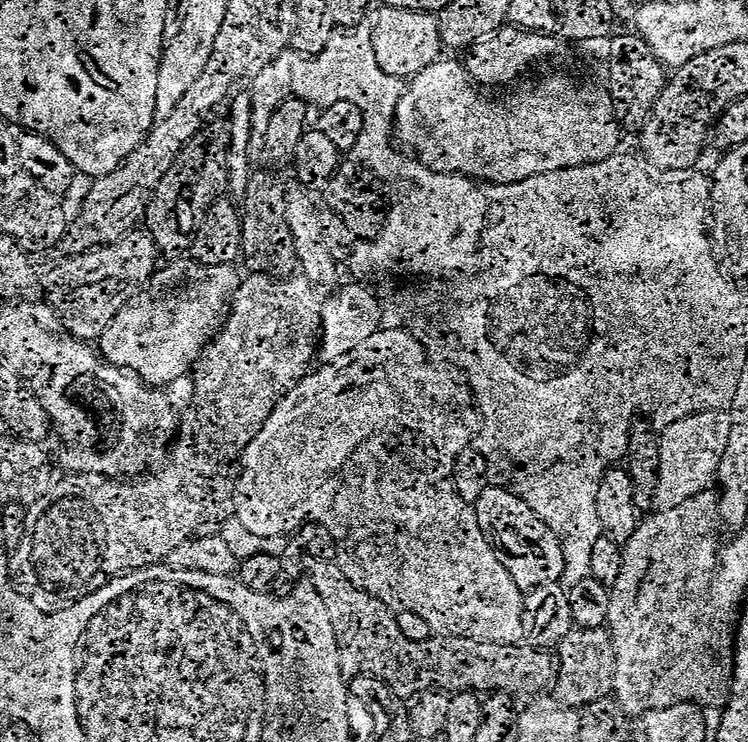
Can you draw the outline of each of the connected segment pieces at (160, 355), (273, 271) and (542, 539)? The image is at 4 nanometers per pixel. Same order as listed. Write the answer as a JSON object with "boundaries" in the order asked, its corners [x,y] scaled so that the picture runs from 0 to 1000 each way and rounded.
{"boundaries":[[[[245,348],[225,357],[226,361],[215,360],[187,398],[155,425],[152,434],[142,439],[131,460],[131,473],[146,491],[186,507],[194,518],[209,526],[218,524],[218,518],[238,516],[246,505],[247,511],[258,500],[279,460],[299,443],[299,435],[310,422],[310,403],[321,389],[324,376],[322,368],[316,368],[317,363],[309,356],[270,358],[255,348]]],[[[338,230],[332,249],[326,253],[324,274],[324,341],[325,354],[332,354],[330,365],[337,369],[357,369],[370,375],[389,375],[397,371],[393,315],[388,313],[388,299],[382,294],[382,261],[385,253],[366,232]]],[[[654,655],[634,683],[639,693],[639,709],[644,709],[647,724],[658,732],[671,763],[682,768],[682,779],[687,779],[697,798],[705,801],[715,792],[747,788],[753,783],[757,752],[751,730],[741,720],[741,714],[735,714],[735,709],[730,709],[730,704],[725,704],[725,698],[719,698],[719,693],[714,693],[714,687],[703,682],[703,677],[698,677],[698,671],[682,666],[675,658]]]]}

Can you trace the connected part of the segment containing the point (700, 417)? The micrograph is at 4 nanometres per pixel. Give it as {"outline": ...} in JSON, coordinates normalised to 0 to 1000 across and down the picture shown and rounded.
{"outline":[[[930,555],[881,584],[882,643],[874,670],[877,690],[924,681],[925,673],[944,662],[951,647],[953,651],[959,646],[965,612],[971,612],[971,596],[976,596],[977,573],[979,562],[973,555]]]}

